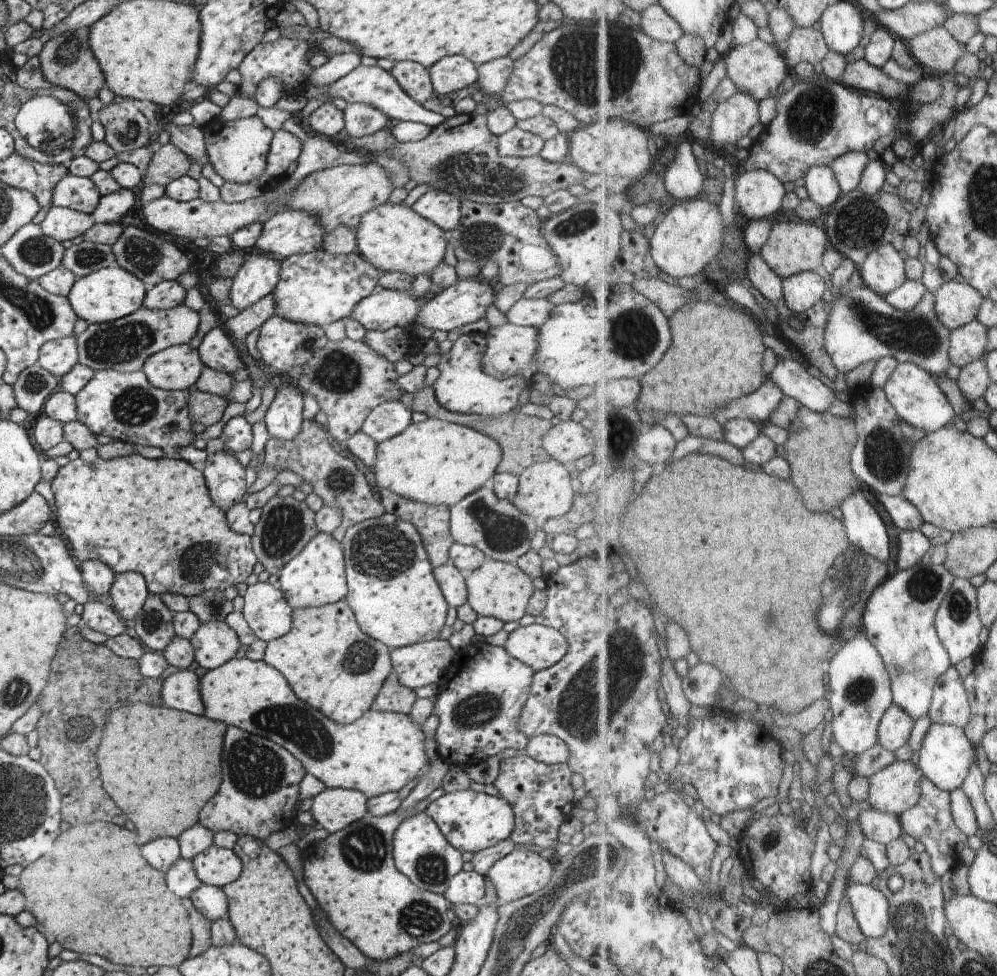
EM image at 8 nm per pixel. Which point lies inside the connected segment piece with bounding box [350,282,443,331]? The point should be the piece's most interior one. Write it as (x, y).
(384, 309)

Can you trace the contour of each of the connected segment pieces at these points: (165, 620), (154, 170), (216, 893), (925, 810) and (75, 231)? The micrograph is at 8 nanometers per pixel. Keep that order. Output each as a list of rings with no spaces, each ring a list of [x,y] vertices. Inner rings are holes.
[[[149,594],[142,610],[132,620],[136,636],[144,648],[163,652],[175,634],[173,613],[156,594]]]
[[[172,143],[162,145],[158,152],[153,153],[146,167],[141,187],[151,184],[165,187],[169,182],[187,174],[191,162],[179,148]]]
[[[202,883],[189,898],[196,910],[211,921],[228,918],[228,901],[221,887]]]
[[[931,778],[923,780],[924,796],[914,808],[901,815],[905,832],[920,840],[930,854],[933,854],[933,865],[940,876],[958,871],[964,864],[962,852],[968,848],[967,832],[960,828],[953,811],[953,792],[938,786]]]
[[[52,206],[41,222],[41,229],[46,236],[64,242],[84,235],[94,223],[91,214],[68,207]]]

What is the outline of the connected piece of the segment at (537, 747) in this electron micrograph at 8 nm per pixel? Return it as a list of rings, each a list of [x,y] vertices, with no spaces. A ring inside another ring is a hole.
[[[548,733],[530,737],[524,752],[534,760],[547,765],[566,763],[569,757],[566,743]]]

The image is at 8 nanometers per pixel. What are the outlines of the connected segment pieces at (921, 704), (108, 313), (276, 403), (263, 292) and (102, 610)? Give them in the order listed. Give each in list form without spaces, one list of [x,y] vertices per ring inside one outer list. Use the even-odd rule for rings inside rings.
[[[920,562],[912,568],[899,569],[876,589],[865,612],[866,631],[872,638],[872,642],[876,643],[886,657],[891,670],[895,687],[895,702],[913,714],[918,721],[931,714],[940,678],[955,666],[951,651],[940,636],[937,618],[944,599],[955,584],[956,577],[947,565]]]
[[[116,264],[77,279],[68,297],[76,316],[92,324],[102,324],[131,315],[143,306],[145,296],[144,283]]]
[[[286,382],[284,388],[280,388],[265,413],[265,424],[269,434],[276,438],[292,440],[301,431],[303,423],[304,392]]]
[[[268,253],[244,255],[244,263],[233,277],[230,304],[243,311],[275,289],[280,280],[281,260]]]
[[[90,601],[84,605],[81,622],[96,632],[115,637],[126,631],[126,624],[112,606],[100,601]]]

